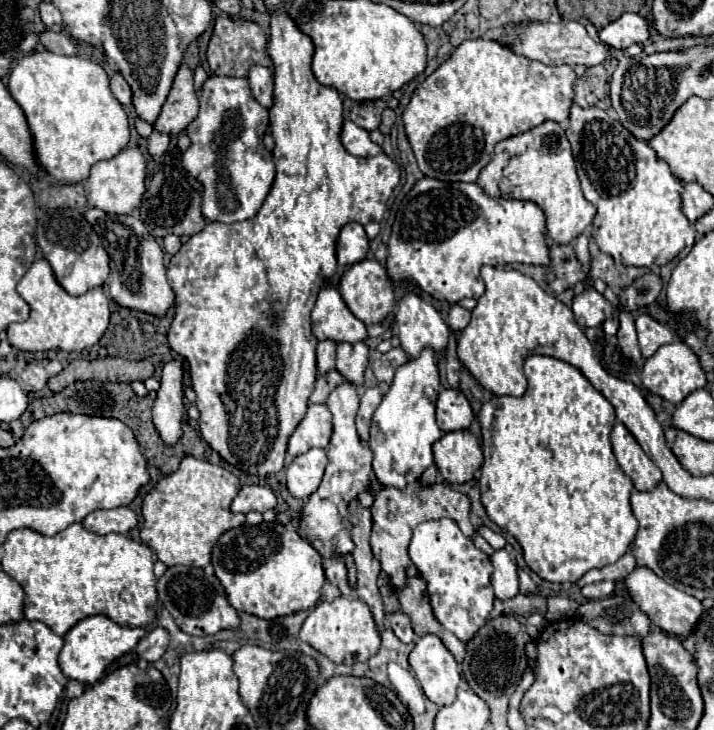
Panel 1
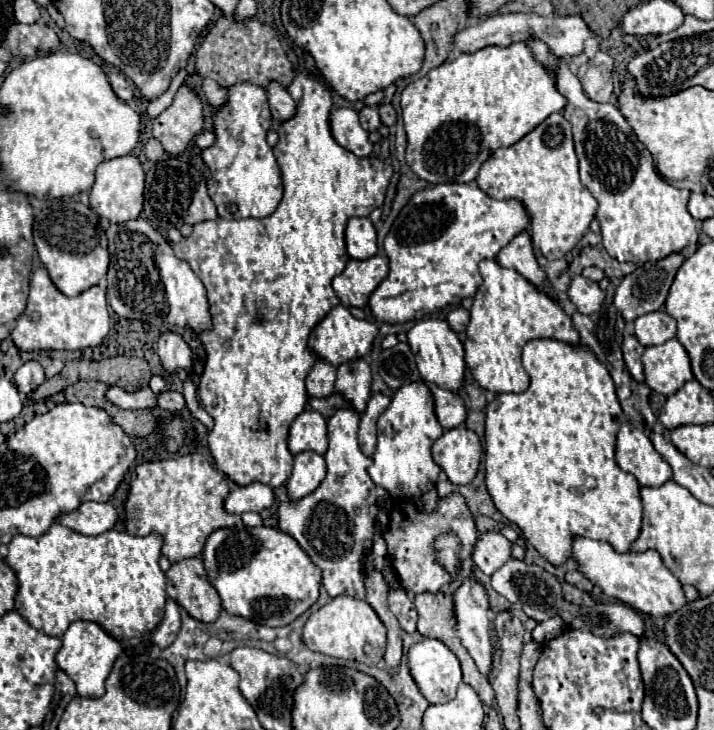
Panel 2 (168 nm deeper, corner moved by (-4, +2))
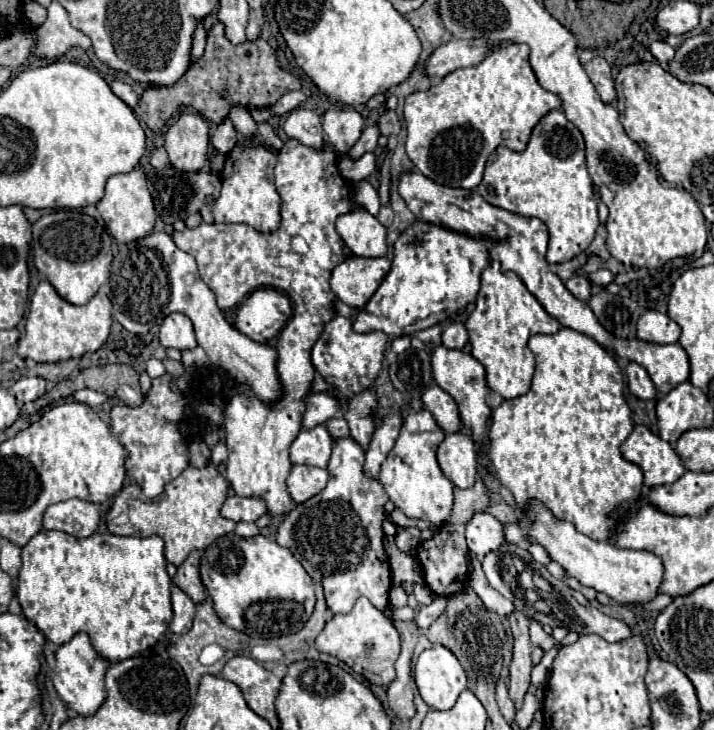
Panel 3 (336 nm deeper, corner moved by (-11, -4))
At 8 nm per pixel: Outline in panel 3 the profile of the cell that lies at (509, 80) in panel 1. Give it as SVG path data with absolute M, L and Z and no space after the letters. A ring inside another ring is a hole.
M511 43L491 51L479 65L455 69L427 91L405 99L407 155L427 179L447 187L475 189L489 155L499 145L523 151L533 127L559 107L561 99L539 85L529 65L529 47Z

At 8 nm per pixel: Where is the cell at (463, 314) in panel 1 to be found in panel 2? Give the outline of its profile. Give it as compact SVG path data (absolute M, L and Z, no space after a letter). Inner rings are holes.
M462 307L452 309L452 311L448 313L448 317L446 317L446 323L450 325L450 329L452 329L454 333L462 333L462 331L466 331L468 321L470 321L470 313L468 313L466 309L462 309Z

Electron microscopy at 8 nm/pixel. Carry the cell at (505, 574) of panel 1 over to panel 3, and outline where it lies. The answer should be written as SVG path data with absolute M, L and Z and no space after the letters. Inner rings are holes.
M475 513L467 523L465 535L469 551L477 557L479 563L483 563L487 551L499 551L499 547L505 543L503 525L489 513Z

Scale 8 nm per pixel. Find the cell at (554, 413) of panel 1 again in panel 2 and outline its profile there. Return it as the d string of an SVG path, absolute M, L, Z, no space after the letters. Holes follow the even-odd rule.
M530 339L524 345L524 353L522 353L522 365L530 377L530 387L522 393L506 393L506 395L496 395L496 399L492 403L488 403L486 407L486 451L484 451L484 461L486 461L486 485L488 491L492 495L494 505L498 507L498 511L512 523L516 523L522 529L524 539L534 545L534 549L548 559L554 565L562 565L568 557L570 557L570 547L572 547L572 537L574 535L582 535L588 539L600 539L600 541L608 541L618 553L626 553L632 545L632 541L636 541L638 533L640 533L640 525L642 525L642 501L640 501L640 485L636 481L634 475L624 473L614 459L614 445L616 445L616 433L622 425L624 411L618 403L616 397L616 389L614 389L614 381L606 369L606 365L586 347L586 345L572 345L572 343L562 343L556 339Z

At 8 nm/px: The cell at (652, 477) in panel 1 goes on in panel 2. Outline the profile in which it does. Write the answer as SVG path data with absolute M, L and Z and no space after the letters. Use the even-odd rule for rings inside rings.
M624 421L618 431L616 463L646 487L660 487L672 479L670 465L654 449L650 437L630 421Z

